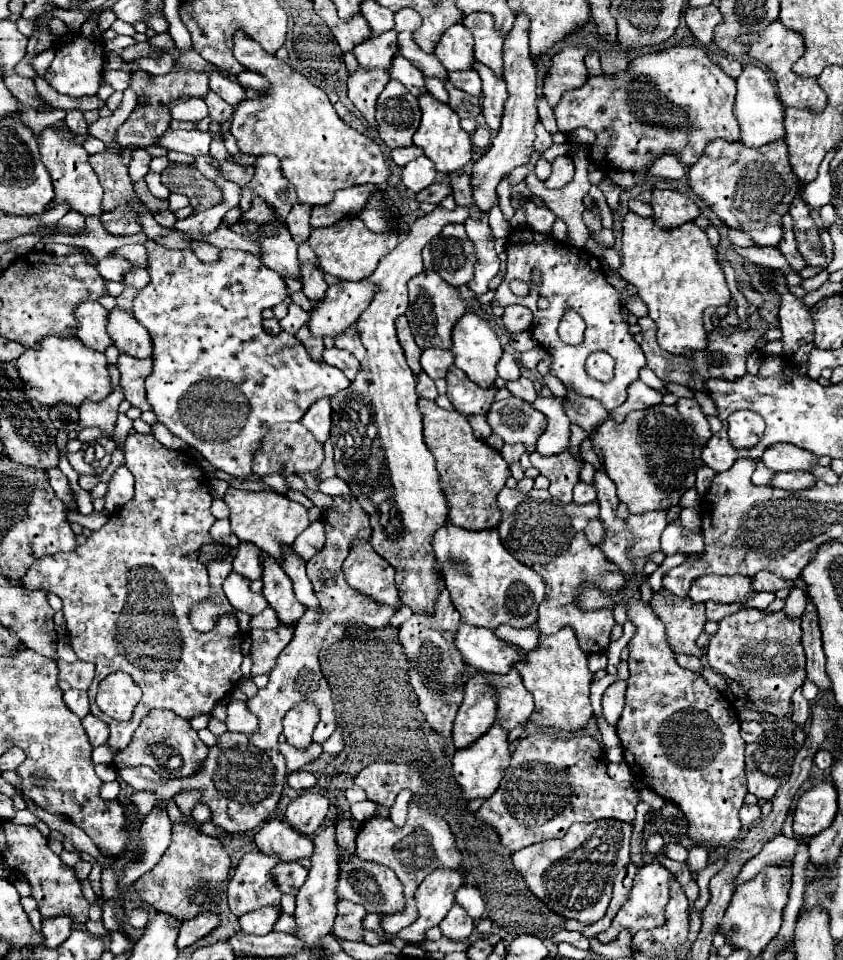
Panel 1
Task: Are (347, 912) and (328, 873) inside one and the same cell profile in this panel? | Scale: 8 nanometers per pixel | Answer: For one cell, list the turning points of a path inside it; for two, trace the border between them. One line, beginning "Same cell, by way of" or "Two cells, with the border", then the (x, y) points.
Two cells, with the border (333, 930), (335, 918), (337, 917), (337, 904), (341, 900)

